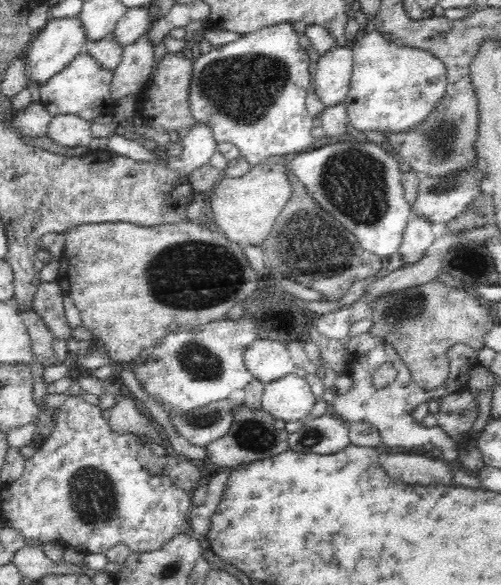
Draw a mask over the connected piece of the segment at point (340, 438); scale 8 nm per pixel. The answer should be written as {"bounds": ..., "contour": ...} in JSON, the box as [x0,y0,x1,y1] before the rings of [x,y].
{"bounds":[288,414,350,454],"contour":[[[328,414],[320,416],[320,418],[312,419],[307,418],[304,427],[289,434],[288,446],[289,449],[295,452],[306,452],[313,454],[337,454],[339,451],[347,448],[350,444],[349,428],[340,421],[339,418],[334,418]]]}

